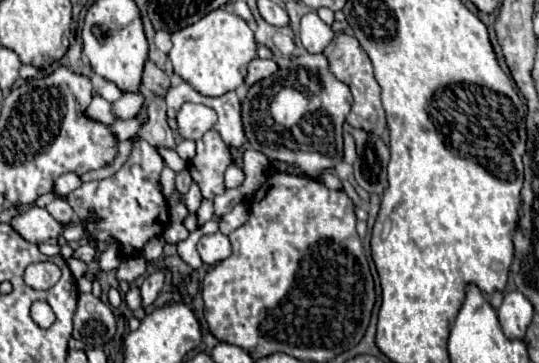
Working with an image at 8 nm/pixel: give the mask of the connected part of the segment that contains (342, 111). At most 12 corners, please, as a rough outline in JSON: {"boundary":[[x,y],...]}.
{"boundary":[[324,54],[248,88],[248,148],[320,180],[344,158],[350,88]]}

